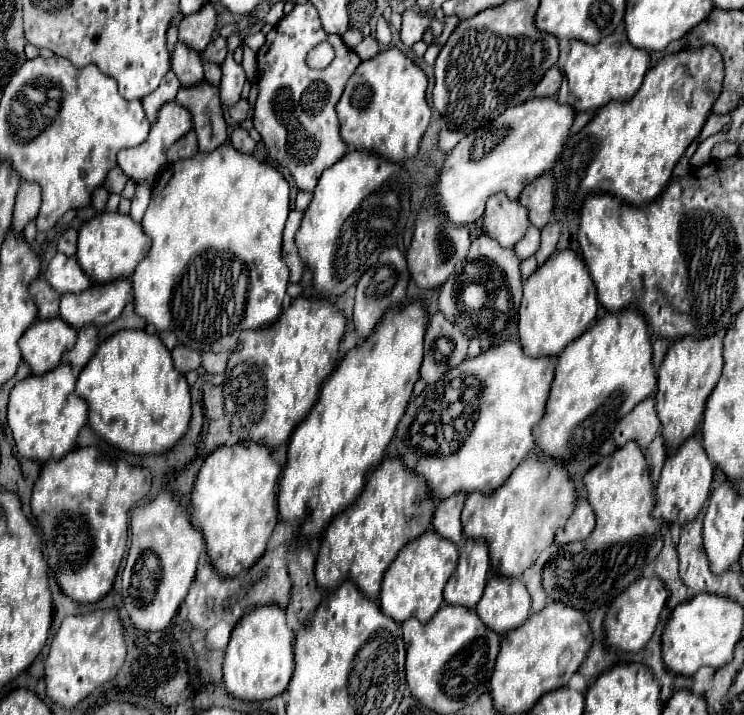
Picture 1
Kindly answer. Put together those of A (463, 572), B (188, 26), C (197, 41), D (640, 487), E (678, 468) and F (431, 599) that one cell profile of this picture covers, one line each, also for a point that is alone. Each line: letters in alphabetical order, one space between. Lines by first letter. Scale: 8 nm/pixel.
A
B C
D
E
F

